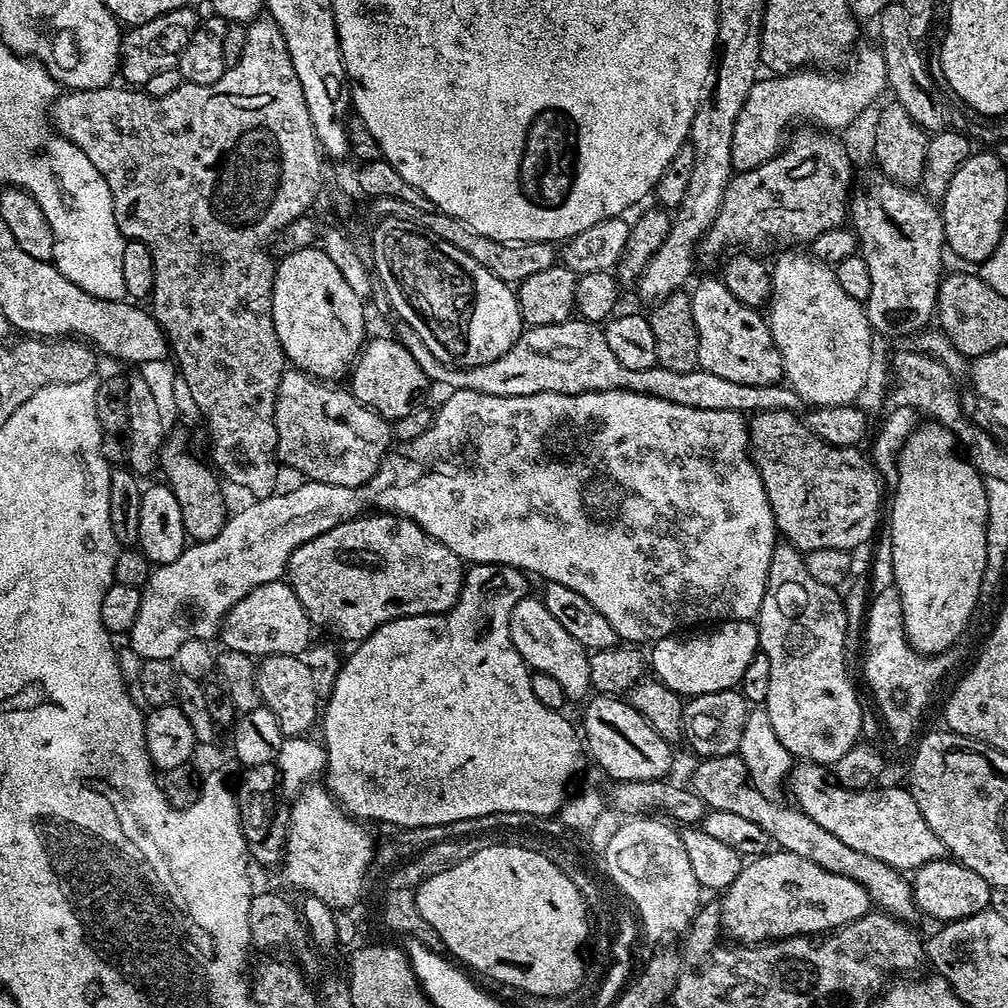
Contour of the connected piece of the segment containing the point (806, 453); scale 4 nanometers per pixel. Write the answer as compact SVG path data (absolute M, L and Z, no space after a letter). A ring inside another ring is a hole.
M786 410L755 413L748 420L748 446L776 519L776 531L787 543L794 545L797 552L855 550L859 544L868 539L871 541L877 535L882 480L865 453L863 456L856 448L839 448L822 442L822 438L815 436L797 413Z

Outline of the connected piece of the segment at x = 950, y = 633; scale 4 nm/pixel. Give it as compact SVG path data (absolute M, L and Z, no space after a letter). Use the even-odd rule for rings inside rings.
M924 422L921 423L915 430L909 434L908 441L905 442L903 451L900 454L900 476L896 480L894 485L894 491L896 493L892 496L892 521L886 524L886 529L889 532L889 536L892 539L893 546L893 582L894 587L897 588L900 592L900 601L902 602L902 622L904 623L904 636L910 642L910 646L916 651L922 653L924 656L934 656L938 655L941 652L947 651L948 648L951 648L954 644L961 639L963 632L964 634L969 631L969 624L972 620L972 617L976 611L976 603L978 602L978 594L980 593L980 587L982 586L982 574L986 570L986 522L987 522L987 508L988 508L988 494L989 492L985 488L985 477L981 476L979 472L976 471L976 467L973 464L968 463L967 459L958 451L958 445L956 443L956 437L953 436L952 431L949 428L944 428L941 424L935 422Z

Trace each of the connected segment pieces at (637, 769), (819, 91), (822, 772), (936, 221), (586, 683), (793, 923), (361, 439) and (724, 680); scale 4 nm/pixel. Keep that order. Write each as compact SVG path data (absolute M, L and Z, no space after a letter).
M596 694L584 706L582 736L586 741L586 752L587 755L588 752L592 755L592 764L605 777L613 781L663 780L669 775L673 745L667 744L654 730L654 726L650 726L650 722L646 722L646 718L642 718L642 714L638 714L638 710L634 710L627 699L619 695Z
M857 47L851 53L851 56L853 55L852 69L849 72L840 72L837 76L824 72L828 70L797 70L787 74L773 75L771 77L773 80L757 79L746 102L742 102L742 110L738 110L738 118L734 122L734 138L730 141L730 158L733 169L737 173L749 172L762 166L770 158L774 158L777 152L785 147L784 128L790 127L795 120L808 120L804 122L811 122L817 129L827 130L832 134L839 133L839 128L850 127L888 88L886 62L879 47L859 48Z
M800 762L792 769L790 777L790 788L792 784L792 794L796 798L794 800L795 807L805 812L810 818L814 818L814 822L818 822L818 826L822 826L822 830L830 830L830 834L834 834L834 838L846 842L846 846L850 846L850 850L859 850L862 854L870 854L870 858L878 858L878 862L886 862L888 866L894 866L901 870L915 870L923 866L923 864L934 862L935 860L945 859L946 849L942 838L938 838L938 834L934 834L934 830L930 830L930 826L926 826L926 818L922 818L922 814L918 810L918 802L914 802L911 791L907 787L901 788L880 788L881 786L873 786L871 788L843 788L836 783L835 779L830 778L830 772L823 764L809 764Z
M883 174L875 175L868 180L869 188L857 191L850 200L850 224L859 240L858 255L870 270L870 294L866 301L868 324L873 333L908 338L925 331L936 316L936 296L942 279L940 267L943 269L946 264L944 218L937 201L925 196L923 191L894 184Z
M527 596L515 604L510 616L510 636L529 669L557 679L570 702L583 701L589 695L591 678L588 650L555 621L539 597Z
M769 850L762 856L749 859L738 878L734 878L734 882L723 889L722 896L724 900L719 901L720 927L723 935L736 944L762 944L774 940L789 940L791 936L827 934L852 924L873 907L872 899L862 886L858 886L858 882L854 882L854 878L830 874L830 870L822 870L822 866L783 850Z
M286 370L282 374L274 406L274 426L278 434L276 455L287 467L289 464L294 471L301 472L301 477L334 486L357 488L376 476L380 463L393 447L392 424L374 410L359 404L347 387L340 387L344 386L318 380L299 370Z
M726 620L713 628L716 629L709 636L684 634L679 640L679 635L673 634L655 641L651 645L652 660L650 656L655 679L685 698L736 688L742 674L746 674L746 666L750 666L750 658L760 647L760 629L751 620Z

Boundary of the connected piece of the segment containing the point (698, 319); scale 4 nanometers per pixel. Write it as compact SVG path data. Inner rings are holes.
M720 278L702 281L696 289L691 289L690 295L694 326L698 330L698 366L701 370L746 386L781 383L782 358L767 319L757 309L738 302Z

